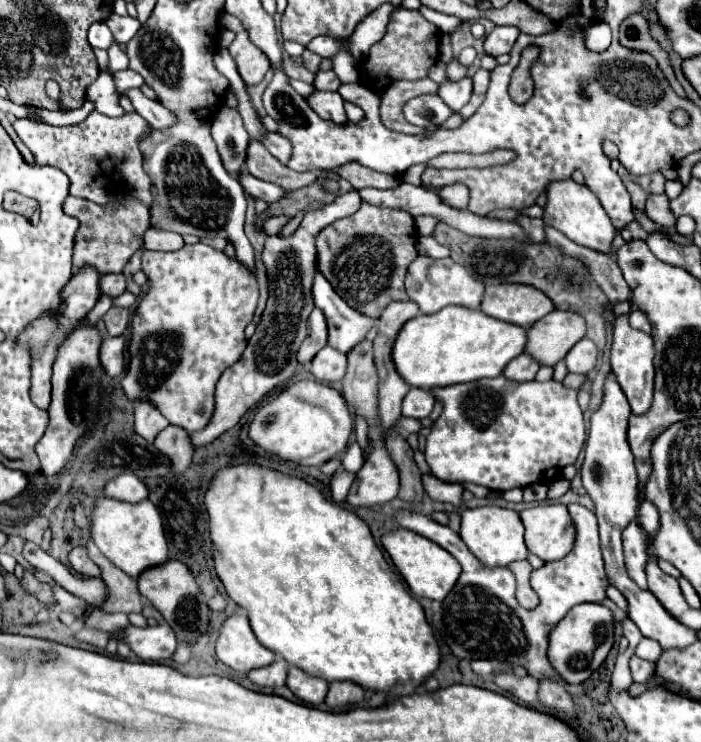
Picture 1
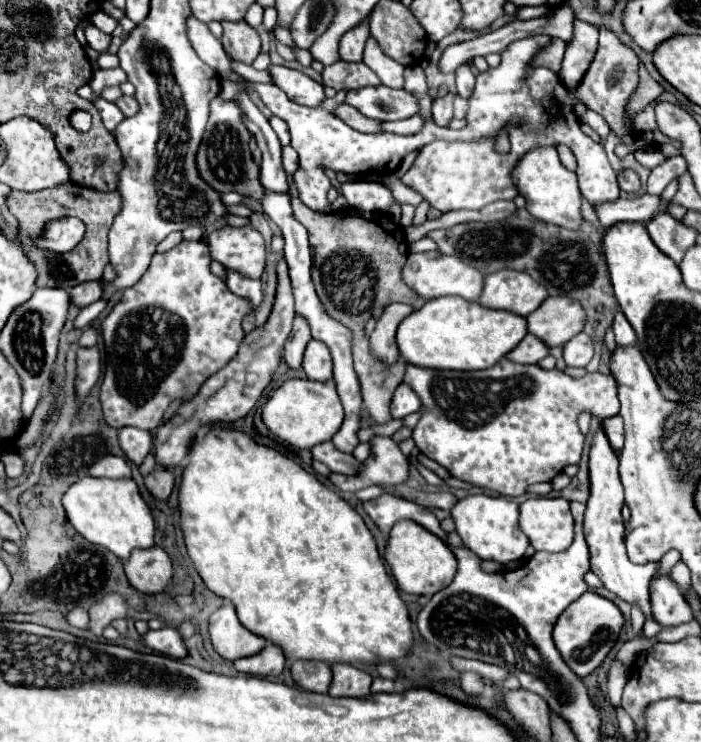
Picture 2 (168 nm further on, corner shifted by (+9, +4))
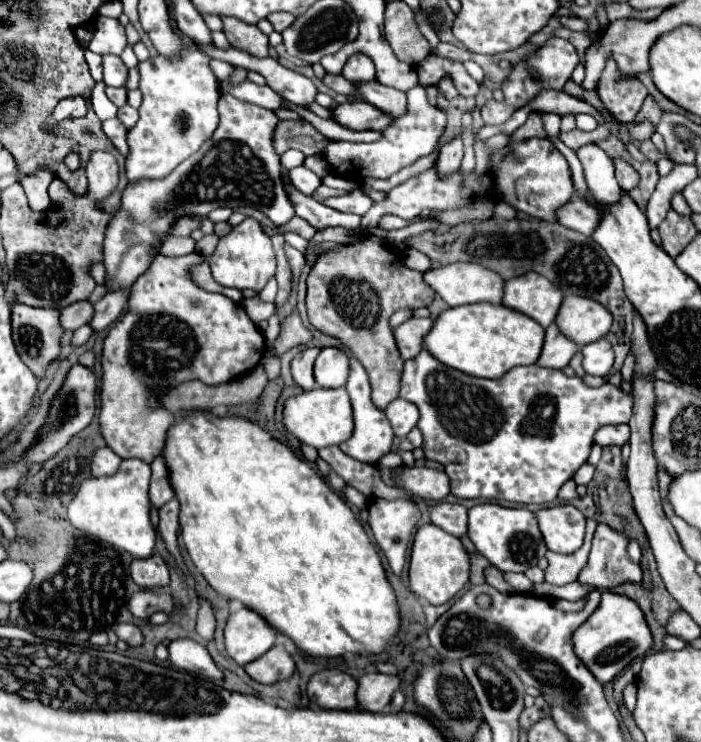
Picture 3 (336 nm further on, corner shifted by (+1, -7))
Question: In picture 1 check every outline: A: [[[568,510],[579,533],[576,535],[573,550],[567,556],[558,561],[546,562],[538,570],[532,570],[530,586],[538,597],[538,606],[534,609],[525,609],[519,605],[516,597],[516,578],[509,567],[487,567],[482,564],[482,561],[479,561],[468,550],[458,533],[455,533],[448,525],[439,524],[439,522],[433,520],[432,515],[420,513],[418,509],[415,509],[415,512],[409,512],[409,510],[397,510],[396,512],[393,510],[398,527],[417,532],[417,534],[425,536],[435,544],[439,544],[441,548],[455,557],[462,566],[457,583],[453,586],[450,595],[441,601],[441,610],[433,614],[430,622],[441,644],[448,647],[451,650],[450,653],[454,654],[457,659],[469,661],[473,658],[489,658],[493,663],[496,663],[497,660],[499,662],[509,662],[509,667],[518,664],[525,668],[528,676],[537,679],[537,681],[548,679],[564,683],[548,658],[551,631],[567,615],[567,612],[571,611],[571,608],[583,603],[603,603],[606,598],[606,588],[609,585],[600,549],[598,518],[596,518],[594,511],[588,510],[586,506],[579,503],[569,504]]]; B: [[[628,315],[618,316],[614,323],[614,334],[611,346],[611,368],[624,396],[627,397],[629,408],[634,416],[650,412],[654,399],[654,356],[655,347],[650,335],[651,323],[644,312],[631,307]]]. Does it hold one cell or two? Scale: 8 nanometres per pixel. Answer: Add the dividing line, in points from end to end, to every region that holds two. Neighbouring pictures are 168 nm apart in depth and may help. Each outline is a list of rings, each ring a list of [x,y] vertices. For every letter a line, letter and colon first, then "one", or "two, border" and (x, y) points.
A: one
B: two, border (628, 315), (627, 322), (632, 327), (649, 334)

